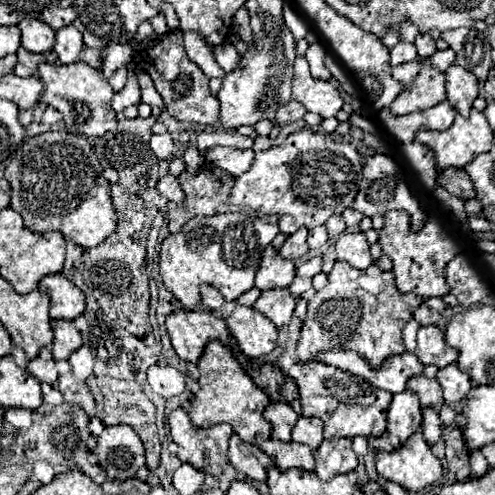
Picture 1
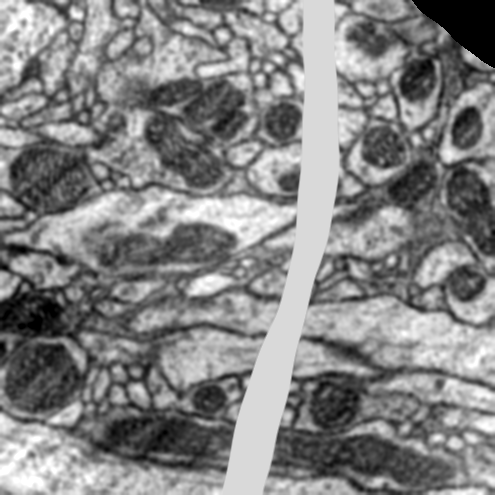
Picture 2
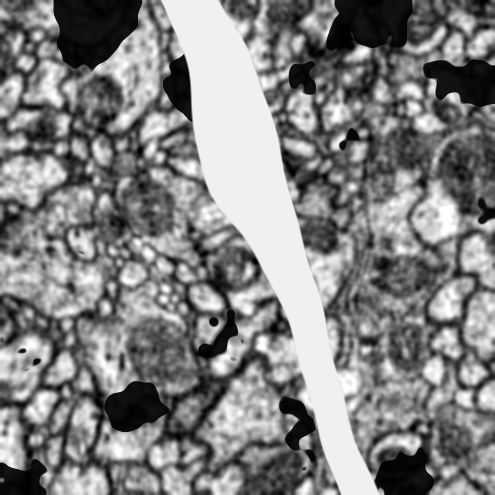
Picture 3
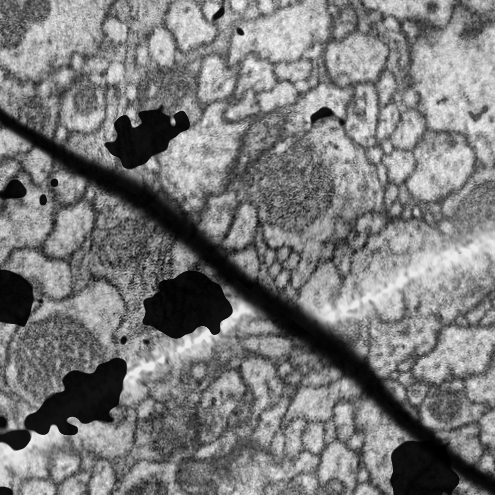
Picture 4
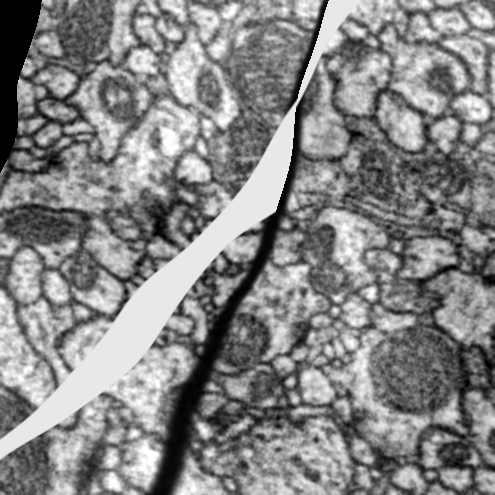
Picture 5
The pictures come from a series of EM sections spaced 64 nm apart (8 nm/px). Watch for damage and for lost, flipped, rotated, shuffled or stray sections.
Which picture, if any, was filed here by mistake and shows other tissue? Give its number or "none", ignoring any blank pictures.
2

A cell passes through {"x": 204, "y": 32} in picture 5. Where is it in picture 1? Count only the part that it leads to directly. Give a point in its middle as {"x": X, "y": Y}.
{"x": 24, "y": 92}

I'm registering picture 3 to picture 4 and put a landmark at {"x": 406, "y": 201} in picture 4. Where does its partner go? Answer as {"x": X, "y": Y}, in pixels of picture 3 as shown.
{"x": 55, "y": 337}

